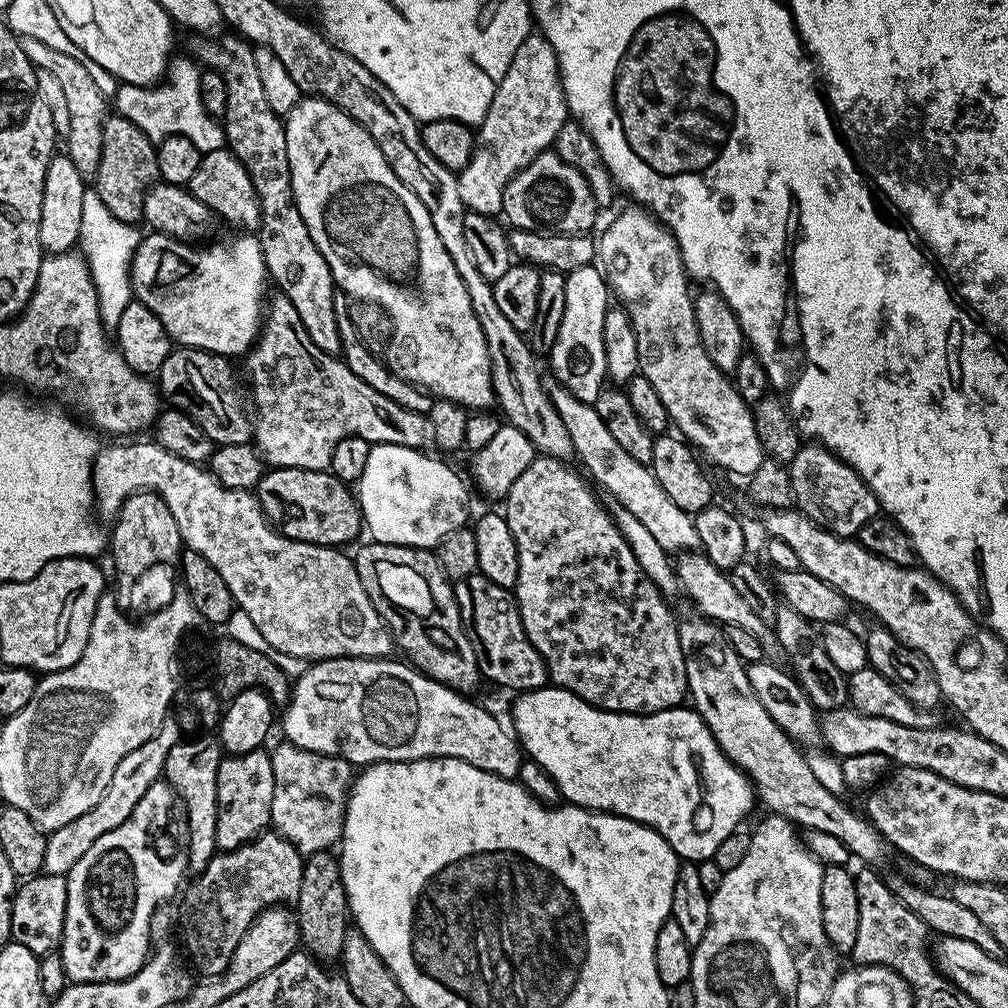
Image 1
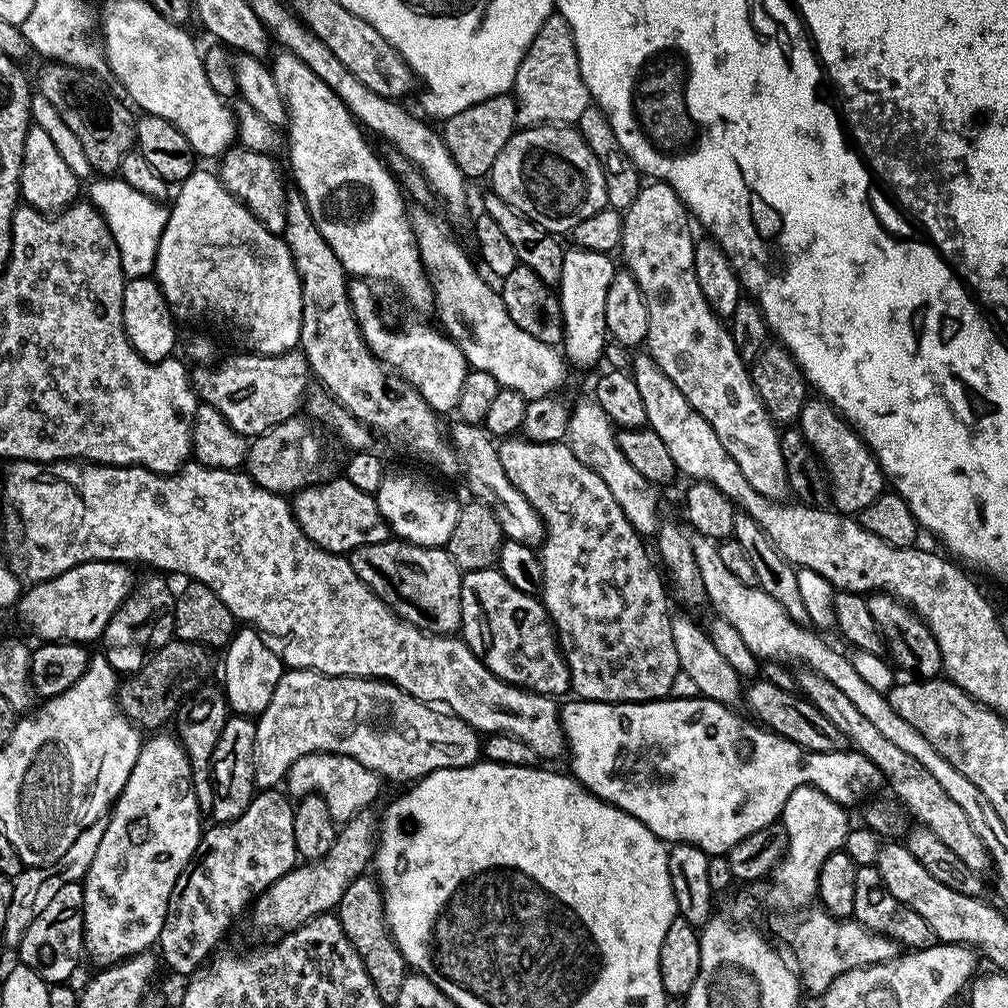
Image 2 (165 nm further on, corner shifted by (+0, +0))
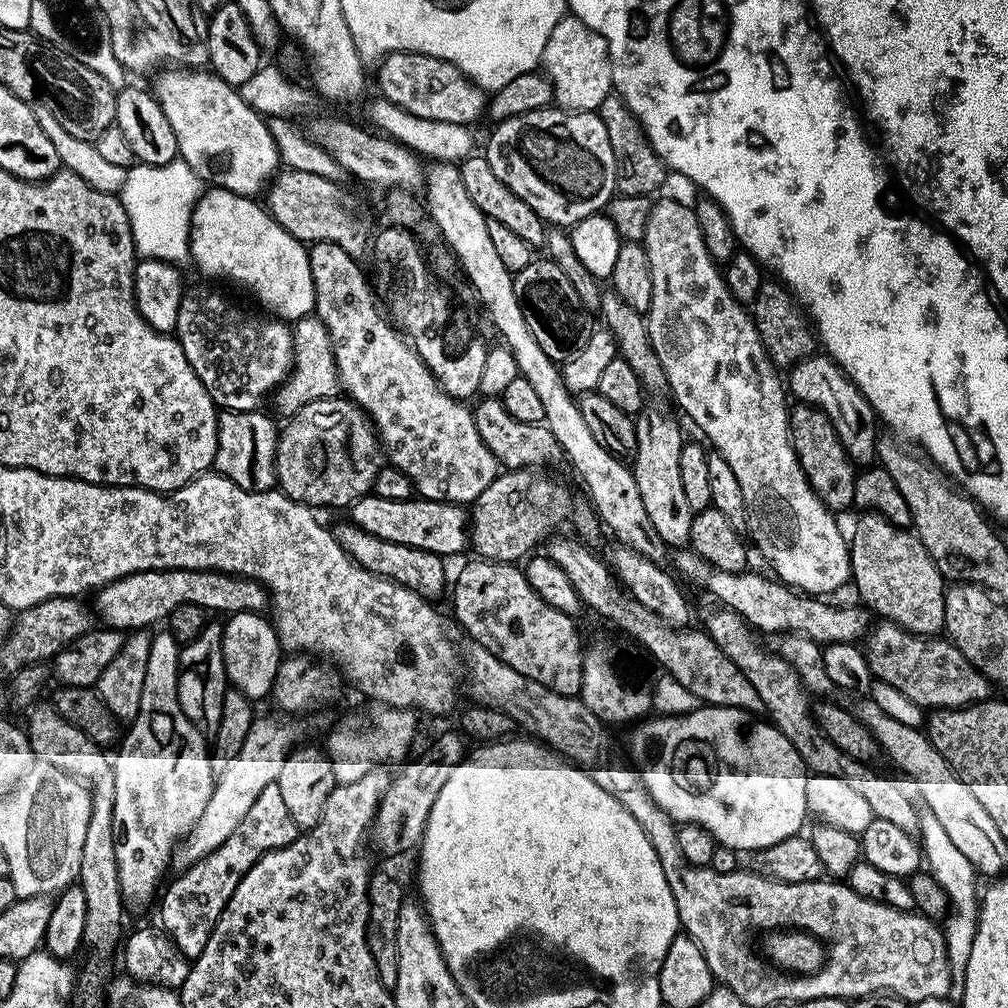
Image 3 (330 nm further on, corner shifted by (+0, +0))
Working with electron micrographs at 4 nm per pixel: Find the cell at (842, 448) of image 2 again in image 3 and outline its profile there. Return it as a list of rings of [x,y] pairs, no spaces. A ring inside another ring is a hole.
[[[813,354],[792,365],[786,372],[786,388],[793,401],[811,404],[825,412],[841,439],[846,454],[857,469],[873,467],[877,463],[876,442],[878,417],[870,406],[866,394],[854,386],[854,382],[827,354]]]

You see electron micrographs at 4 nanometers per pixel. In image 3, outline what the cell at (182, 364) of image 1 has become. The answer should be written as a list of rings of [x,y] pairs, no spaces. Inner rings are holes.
[[[314,314],[295,321],[292,333],[292,366],[274,392],[277,410],[284,418],[291,418],[298,410],[302,410],[302,406],[310,402],[333,399],[340,391],[334,350],[326,326]]]

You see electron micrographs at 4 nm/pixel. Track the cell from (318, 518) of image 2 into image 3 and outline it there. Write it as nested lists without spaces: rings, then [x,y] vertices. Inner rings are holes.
[[[369,494],[354,501],[350,506],[351,512],[351,523],[366,530],[366,534],[374,534],[374,538],[382,538],[386,542],[433,552],[441,558],[456,556],[463,548],[467,549],[470,544],[470,516],[458,504],[447,504],[441,500],[423,498],[391,500]]]

